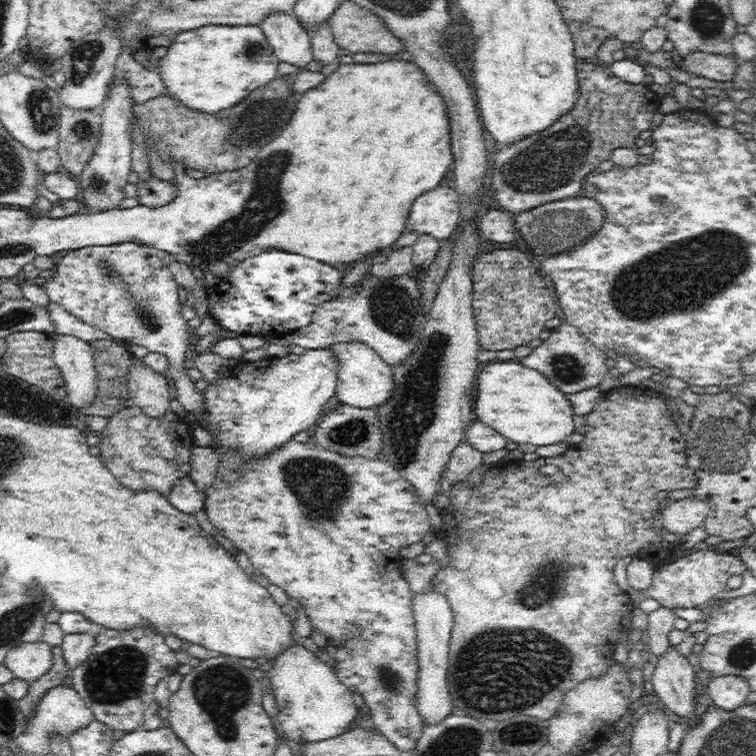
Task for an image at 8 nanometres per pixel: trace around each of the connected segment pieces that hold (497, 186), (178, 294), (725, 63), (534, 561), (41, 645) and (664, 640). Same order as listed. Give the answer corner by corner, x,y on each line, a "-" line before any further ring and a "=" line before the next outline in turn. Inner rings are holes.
596,60
576,62
578,79
578,98
566,115
560,116
556,124
544,132
536,132
525,139
498,147
496,164
494,164
494,196
504,210
518,214
529,211
541,204
553,200
568,199
578,196
583,189
586,176
592,173
601,162
610,160
615,148
636,148
634,140
641,132
651,130
650,122
659,110
662,97
650,89
644,82
630,84
618,78
606,64
=
126,241
104,247
80,247
74,252
63,253
57,259
55,273
52,278
45,281
43,287
47,290
50,301
57,302
70,314
74,314
80,320
110,334
112,339
117,338
131,345
140,344
150,352
160,352
166,355
168,364
164,374
174,380
176,386
174,398
178,400
187,413
194,416
195,421
192,425
199,425
211,433
213,441
213,438
216,437
216,431
214,431
214,427
208,425
206,419
202,419
202,410
206,406
204,392
196,388
195,382
188,377
187,369
184,368
186,352
193,348
190,345
191,330
181,312
183,292
169,270
171,260
172,256
169,253
158,250
154,246
=
692,52
686,58
679,59
679,67
686,72
718,82
732,81
738,65
736,56
726,57
704,52
=
622,386
604,391
598,397
594,410
583,416
588,425
588,432
584,434
584,442
580,442
578,448
572,448
557,457
538,457
534,460
521,461
502,460
484,476
478,488
469,486
466,481
452,486
449,492
450,505
439,511
442,528
434,532
436,539
442,538
446,543
446,555
450,556
450,562
432,577
431,588
446,597
453,613
447,687
456,711
480,720
486,718
508,720
520,713
548,721
558,712
567,692
576,688
586,678
596,678
606,674
606,670
616,662
612,658
612,652
617,645
619,635
631,628
629,624
635,604
629,594
621,592
616,585
612,573
614,566
626,556
636,558
644,548
652,554
656,554
660,549
673,551
674,545
680,543
680,537
670,536
664,529
658,531
654,526
652,512
658,509
660,503
657,493
698,486
698,479
687,462
686,430
672,421
671,413
664,401
665,397
660,390
644,386
626,386
626,388
-
549,464
556,466
558,472
554,472
552,476
540,474
540,468
=
42,641
24,643
16,648
12,648
7,652
3,664
13,672
13,676
30,681
40,678
43,674
48,672
48,669
52,666
52,651
51,646
=
658,608
648,615
647,639
648,649
659,657
670,646
668,633
674,628
674,610

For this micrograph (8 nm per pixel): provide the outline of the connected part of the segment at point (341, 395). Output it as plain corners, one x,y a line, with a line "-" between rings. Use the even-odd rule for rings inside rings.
357,341
336,343
330,346
338,359
336,398
348,406
378,408
394,392
393,367
386,364
369,346

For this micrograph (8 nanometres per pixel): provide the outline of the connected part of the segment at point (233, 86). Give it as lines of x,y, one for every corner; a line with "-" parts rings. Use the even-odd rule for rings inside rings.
208,24
194,30
177,35
175,42
169,47
166,56
159,62
159,72
166,93
176,96
186,106
204,112
218,112
236,106
246,98
252,90
268,84
278,76
278,59
274,57
272,46
265,37
260,25
220,25

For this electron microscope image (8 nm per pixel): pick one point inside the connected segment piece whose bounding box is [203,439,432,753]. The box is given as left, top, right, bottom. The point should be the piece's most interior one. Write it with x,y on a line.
327,528

